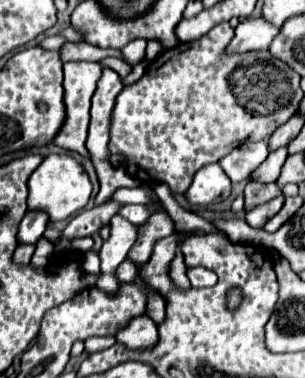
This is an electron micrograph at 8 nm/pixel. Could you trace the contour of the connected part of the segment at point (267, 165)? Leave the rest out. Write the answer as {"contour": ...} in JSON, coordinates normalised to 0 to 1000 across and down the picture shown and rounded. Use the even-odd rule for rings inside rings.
{"contour":[[[934,389],[882,405],[882,415],[816,463],[816,479],[849,479],[849,484],[895,484],[908,474],[908,463],[921,458],[921,442],[941,421],[941,399]]]}

